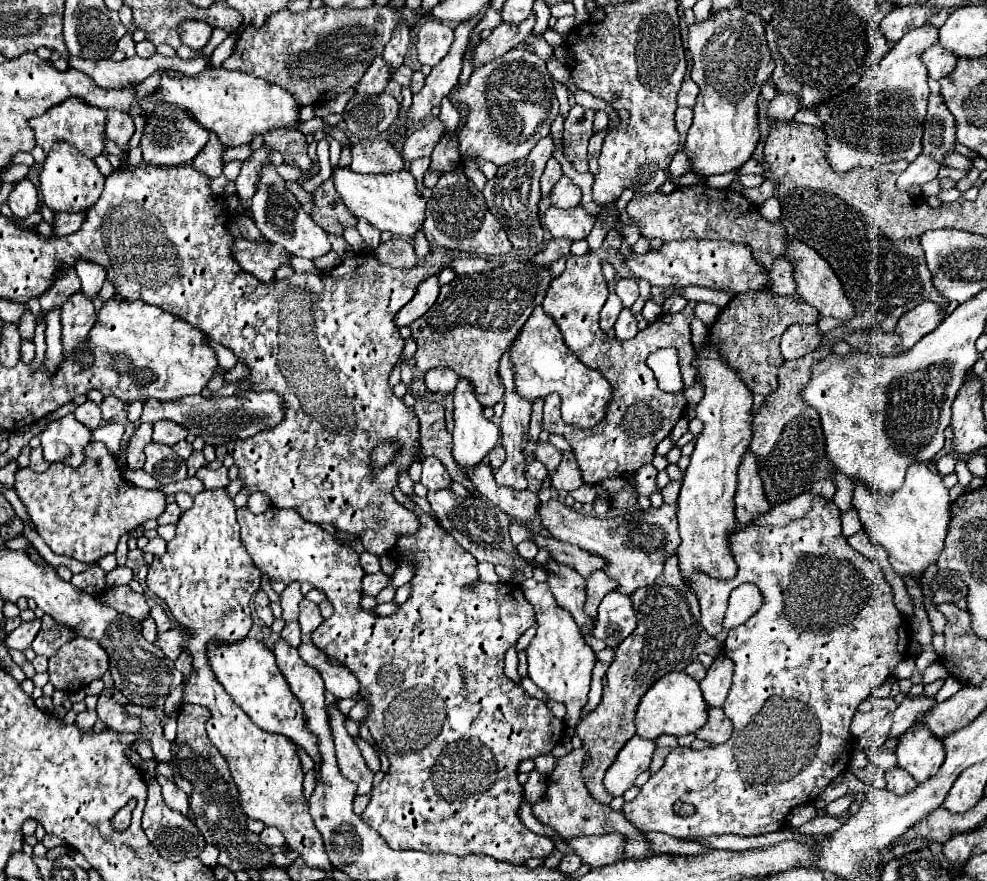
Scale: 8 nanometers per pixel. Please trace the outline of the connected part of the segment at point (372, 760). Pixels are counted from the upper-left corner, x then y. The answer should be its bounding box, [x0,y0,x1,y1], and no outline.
[354,737,380,773]

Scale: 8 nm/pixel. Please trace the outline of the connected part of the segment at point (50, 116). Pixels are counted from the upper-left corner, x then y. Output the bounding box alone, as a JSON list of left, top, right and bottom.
[28,97,106,159]

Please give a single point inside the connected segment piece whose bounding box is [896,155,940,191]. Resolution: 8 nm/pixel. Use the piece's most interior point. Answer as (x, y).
(924, 169)

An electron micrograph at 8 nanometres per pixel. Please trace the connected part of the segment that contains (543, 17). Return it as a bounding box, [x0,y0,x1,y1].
[534,1,550,37]

